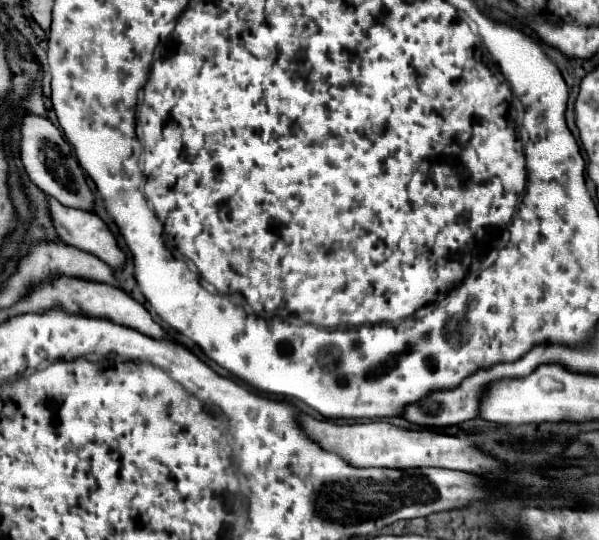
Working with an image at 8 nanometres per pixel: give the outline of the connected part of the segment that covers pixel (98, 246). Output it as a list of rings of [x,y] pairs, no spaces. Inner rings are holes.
[[[46,197],[46,201],[50,209],[50,221],[64,243],[96,255],[110,267],[124,263],[124,253],[118,249],[114,235],[100,217],[84,209],[66,207],[54,197]]]

